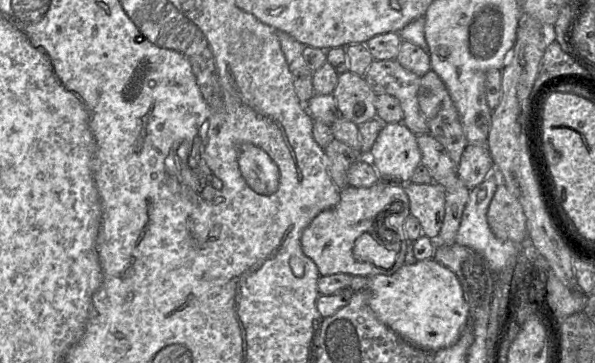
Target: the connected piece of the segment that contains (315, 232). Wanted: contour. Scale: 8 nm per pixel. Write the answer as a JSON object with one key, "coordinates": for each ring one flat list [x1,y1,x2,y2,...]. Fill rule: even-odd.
{"coordinates":[[386,179,370,187,347,186,340,190,339,203,320,212,304,229,301,235,301,247,317,266,320,275,350,274,352,276,372,277,377,274,391,275,404,265,408,246,408,237,405,232,405,221,410,215,410,202,405,192,404,183,390,183],[394,201,401,201,400,211,390,211,389,205],[384,219,393,233,400,238,400,251,397,253,390,267,376,267,371,263,358,261,353,255,353,246,356,239,363,233,377,233,380,229,384,235]]}

